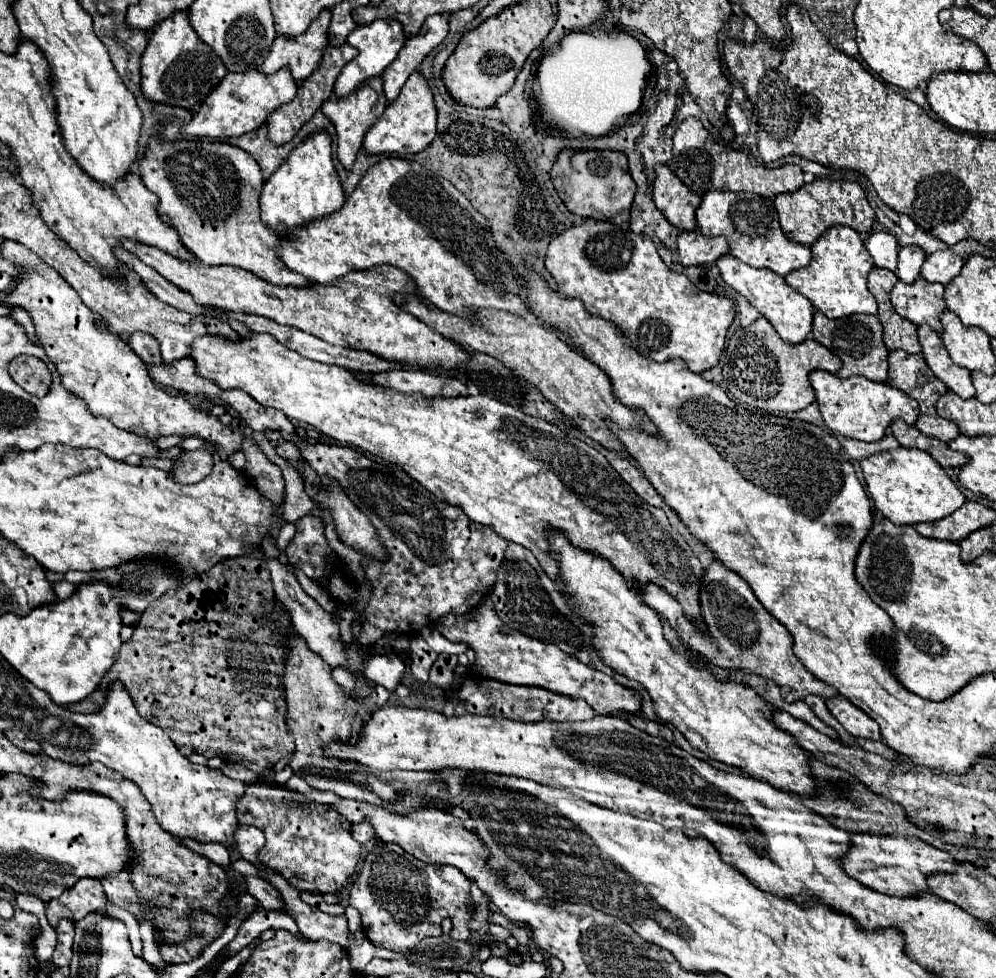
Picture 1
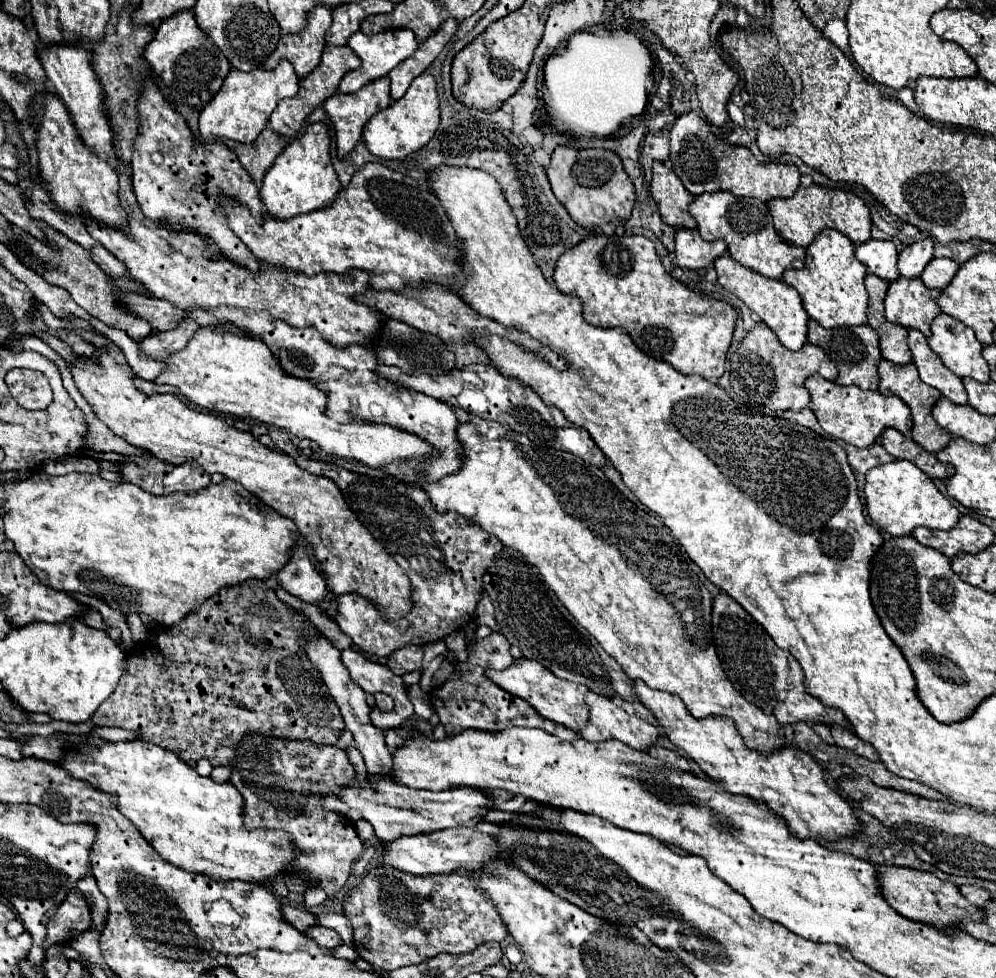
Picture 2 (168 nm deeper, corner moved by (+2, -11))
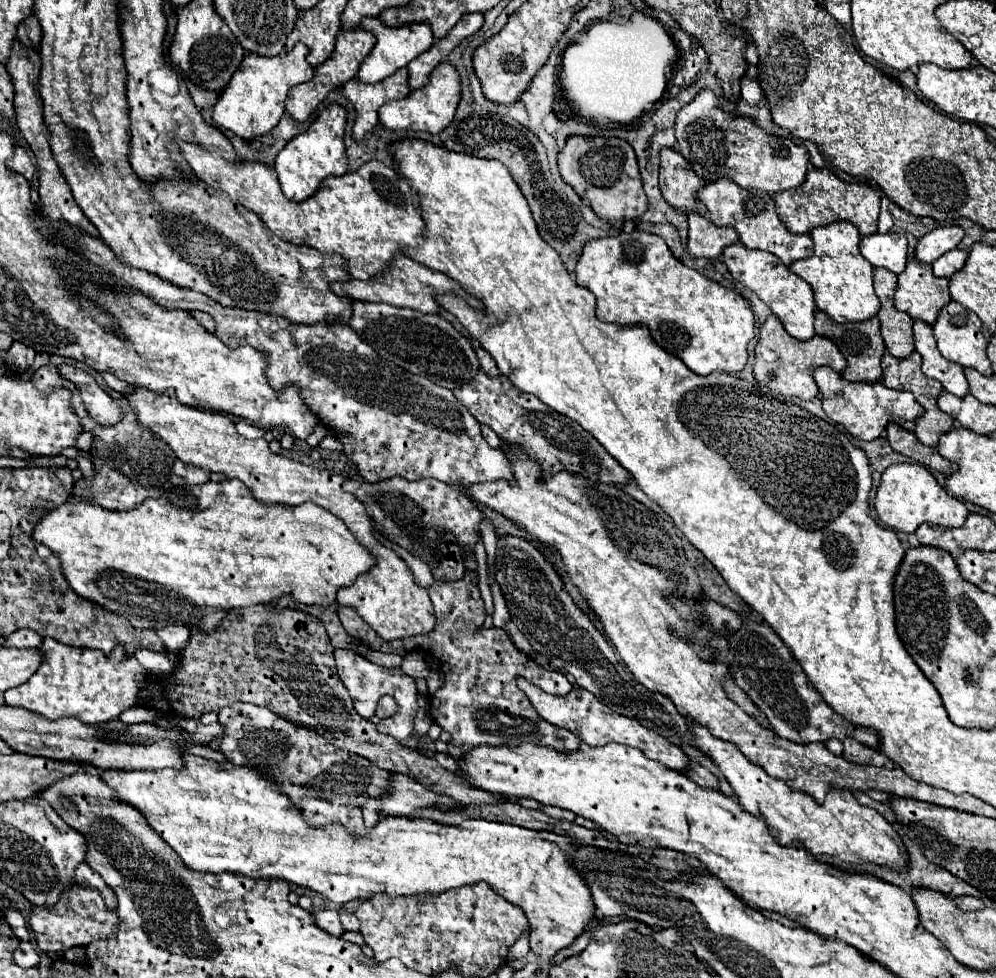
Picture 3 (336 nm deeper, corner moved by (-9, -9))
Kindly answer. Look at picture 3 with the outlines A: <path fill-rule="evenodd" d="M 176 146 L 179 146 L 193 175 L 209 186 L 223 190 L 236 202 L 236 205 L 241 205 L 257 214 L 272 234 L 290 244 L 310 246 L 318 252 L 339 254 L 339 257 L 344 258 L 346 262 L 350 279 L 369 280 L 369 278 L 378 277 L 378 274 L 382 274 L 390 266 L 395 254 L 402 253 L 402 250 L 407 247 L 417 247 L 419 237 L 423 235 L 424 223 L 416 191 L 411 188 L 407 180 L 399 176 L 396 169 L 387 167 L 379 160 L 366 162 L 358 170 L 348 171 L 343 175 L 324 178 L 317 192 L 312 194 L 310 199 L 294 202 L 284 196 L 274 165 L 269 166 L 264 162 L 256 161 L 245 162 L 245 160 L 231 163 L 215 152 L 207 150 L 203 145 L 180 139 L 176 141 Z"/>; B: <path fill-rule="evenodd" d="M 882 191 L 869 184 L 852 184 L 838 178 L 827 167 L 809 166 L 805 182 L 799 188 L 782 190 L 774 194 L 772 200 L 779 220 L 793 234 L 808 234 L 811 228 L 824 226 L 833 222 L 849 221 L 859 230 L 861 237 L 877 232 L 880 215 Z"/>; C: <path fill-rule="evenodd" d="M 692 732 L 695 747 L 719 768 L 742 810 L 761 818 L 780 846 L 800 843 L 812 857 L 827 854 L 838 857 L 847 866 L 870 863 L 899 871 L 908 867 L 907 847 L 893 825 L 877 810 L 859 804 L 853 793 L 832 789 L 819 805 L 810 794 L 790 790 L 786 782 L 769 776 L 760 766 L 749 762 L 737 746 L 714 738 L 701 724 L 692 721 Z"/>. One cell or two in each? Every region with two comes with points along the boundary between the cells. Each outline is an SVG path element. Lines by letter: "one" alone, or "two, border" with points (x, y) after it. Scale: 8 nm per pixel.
A: one
B: one
C: one

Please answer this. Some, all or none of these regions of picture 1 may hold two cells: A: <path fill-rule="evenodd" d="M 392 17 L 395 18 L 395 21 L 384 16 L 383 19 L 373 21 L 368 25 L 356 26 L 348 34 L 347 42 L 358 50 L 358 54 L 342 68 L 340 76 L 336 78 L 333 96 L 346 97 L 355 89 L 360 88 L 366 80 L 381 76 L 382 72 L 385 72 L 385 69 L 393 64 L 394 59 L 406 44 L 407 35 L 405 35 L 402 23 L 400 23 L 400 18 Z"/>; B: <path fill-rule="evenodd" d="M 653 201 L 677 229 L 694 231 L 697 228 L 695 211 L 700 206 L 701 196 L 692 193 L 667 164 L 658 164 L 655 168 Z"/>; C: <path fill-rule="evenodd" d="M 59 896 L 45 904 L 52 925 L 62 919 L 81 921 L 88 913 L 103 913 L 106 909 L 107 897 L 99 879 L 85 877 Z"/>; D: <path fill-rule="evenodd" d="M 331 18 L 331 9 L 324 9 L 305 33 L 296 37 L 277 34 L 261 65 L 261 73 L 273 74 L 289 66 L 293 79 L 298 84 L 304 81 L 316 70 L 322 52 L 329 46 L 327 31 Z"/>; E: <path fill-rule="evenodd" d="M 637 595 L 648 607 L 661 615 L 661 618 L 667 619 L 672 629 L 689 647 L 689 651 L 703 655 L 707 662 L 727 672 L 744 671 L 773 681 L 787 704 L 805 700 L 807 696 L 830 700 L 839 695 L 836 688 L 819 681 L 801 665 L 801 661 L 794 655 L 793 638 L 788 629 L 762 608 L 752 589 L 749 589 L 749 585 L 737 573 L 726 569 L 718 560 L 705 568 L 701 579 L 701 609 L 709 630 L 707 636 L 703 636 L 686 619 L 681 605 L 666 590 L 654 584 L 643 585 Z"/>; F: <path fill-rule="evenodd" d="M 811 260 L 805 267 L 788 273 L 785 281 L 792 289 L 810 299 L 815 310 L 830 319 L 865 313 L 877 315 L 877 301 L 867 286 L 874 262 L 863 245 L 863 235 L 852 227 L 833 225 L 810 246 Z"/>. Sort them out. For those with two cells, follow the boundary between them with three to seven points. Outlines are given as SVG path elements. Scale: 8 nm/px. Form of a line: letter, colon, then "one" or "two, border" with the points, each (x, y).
A: one
B: one
C: one
D: one
E: one
F: one

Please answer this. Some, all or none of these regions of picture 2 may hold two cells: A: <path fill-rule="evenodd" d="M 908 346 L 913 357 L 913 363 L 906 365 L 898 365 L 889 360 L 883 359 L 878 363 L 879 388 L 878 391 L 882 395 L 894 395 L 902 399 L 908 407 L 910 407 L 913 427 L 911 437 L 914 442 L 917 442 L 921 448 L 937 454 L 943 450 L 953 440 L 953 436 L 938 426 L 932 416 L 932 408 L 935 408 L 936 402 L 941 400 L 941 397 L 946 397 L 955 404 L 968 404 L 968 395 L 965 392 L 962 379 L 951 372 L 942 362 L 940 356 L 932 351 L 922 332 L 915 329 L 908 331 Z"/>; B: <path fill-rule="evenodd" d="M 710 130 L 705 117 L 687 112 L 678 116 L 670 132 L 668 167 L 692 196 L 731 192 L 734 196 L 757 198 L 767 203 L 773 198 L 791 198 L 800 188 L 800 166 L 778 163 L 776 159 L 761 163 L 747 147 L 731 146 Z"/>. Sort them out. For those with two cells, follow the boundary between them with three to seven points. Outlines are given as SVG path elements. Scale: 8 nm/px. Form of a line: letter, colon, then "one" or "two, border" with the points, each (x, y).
A: two, border (913, 363), (918, 376), (925, 383), (934, 387), (942, 396)
B: one

